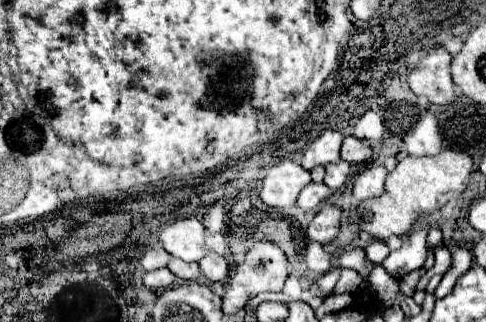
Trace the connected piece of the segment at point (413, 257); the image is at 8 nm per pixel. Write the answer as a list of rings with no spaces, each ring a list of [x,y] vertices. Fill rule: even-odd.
[[[418,222],[416,228],[412,230],[412,234],[404,240],[402,248],[398,250],[392,250],[384,260],[382,260],[382,266],[386,268],[386,272],[400,280],[402,276],[406,276],[408,272],[416,270],[416,268],[422,268],[424,260],[426,260],[426,232],[428,226],[426,222]]]

